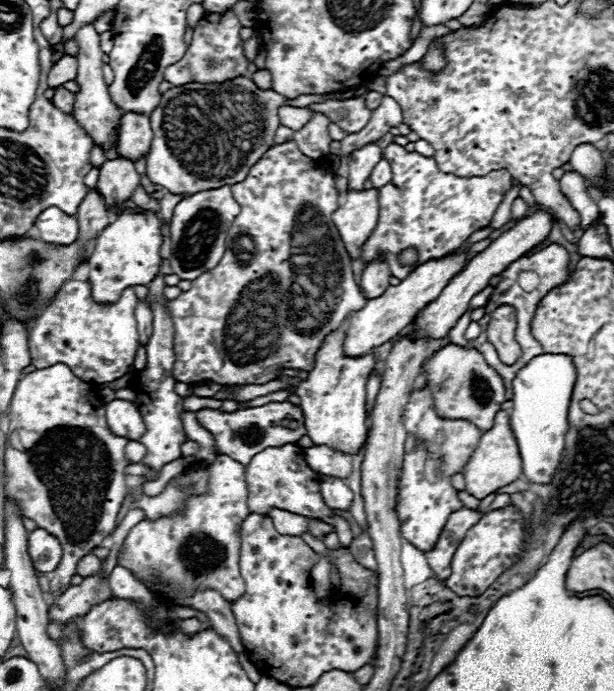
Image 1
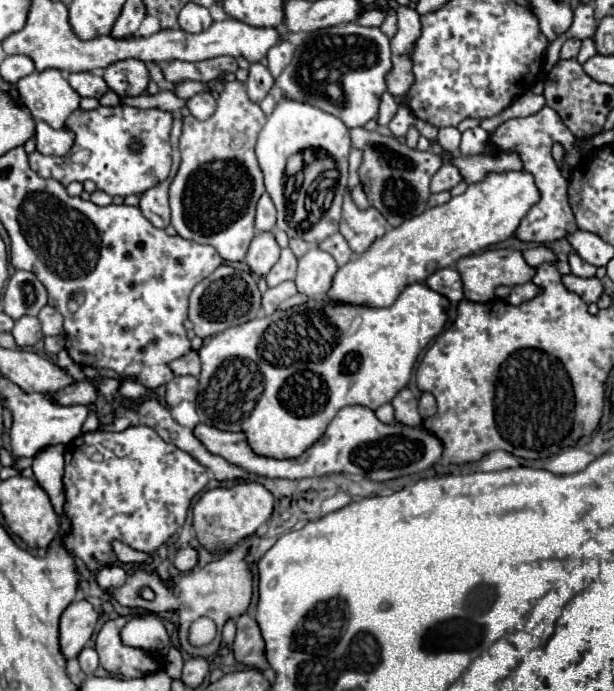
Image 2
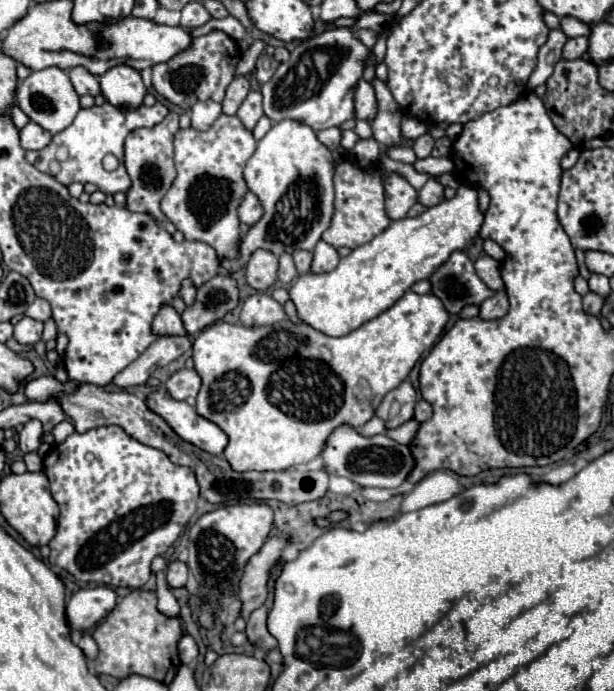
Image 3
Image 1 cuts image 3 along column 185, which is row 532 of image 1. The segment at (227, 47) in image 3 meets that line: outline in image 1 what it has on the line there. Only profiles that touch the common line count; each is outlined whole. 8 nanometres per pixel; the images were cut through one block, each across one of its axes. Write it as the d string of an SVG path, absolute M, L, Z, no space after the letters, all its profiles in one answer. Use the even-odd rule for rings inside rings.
M54 364L50 368L34 370L26 374L12 396L10 402L10 432L6 440L6 454L4 454L4 464L6 464L6 496L14 498L22 510L24 516L32 518L40 528L48 530L52 536L56 536L62 544L64 556L54 572L48 574L50 578L50 594L56 598L60 596L68 586L70 578L76 574L76 566L80 558L90 554L92 548L96 548L116 526L116 516L120 512L122 500L126 496L126 466L130 464L128 458L124 456L128 440L122 436L112 436L106 418L102 418L102 408L104 402L100 398L94 400L98 394L96 386L82 382L72 374L72 370L66 364ZM46 394L86 394L82 398L82 410L88 412L78 412L80 408L74 410L74 406L68 406L60 398L48 398Z

